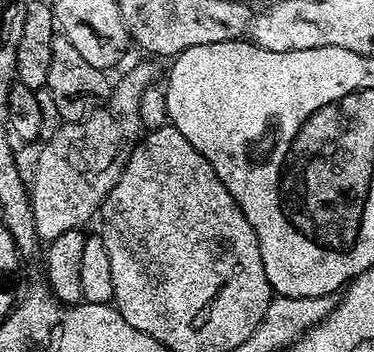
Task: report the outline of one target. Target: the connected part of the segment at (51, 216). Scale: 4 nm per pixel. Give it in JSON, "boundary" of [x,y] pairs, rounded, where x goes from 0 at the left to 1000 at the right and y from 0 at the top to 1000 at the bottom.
{"boundary":[[[364,188],[321,236],[297,247],[289,287],[267,304],[265,313],[235,327],[230,335],[214,338],[209,347],[171,347],[152,355],[147,366],[126,384],[128,406],[115,418],[104,418],[102,435],[91,452],[91,469],[96,474],[86,483],[86,506],[80,494],[80,560],[86,568],[86,599],[91,602],[91,662],[99,679],[115,682],[120,690],[142,688],[155,670],[166,670],[166,659],[187,659],[190,653],[211,653],[233,645],[233,631],[249,628],[251,611],[265,599],[270,580],[283,568],[283,557],[294,545],[294,534],[305,534],[305,523],[318,511],[321,494],[337,477],[337,466],[348,455],[353,426],[364,418],[366,403],[380,389],[380,361],[374,352],[374,332],[369,330],[369,284],[380,284],[380,261],[401,239],[401,222],[396,222],[396,199],[385,188]]]}

